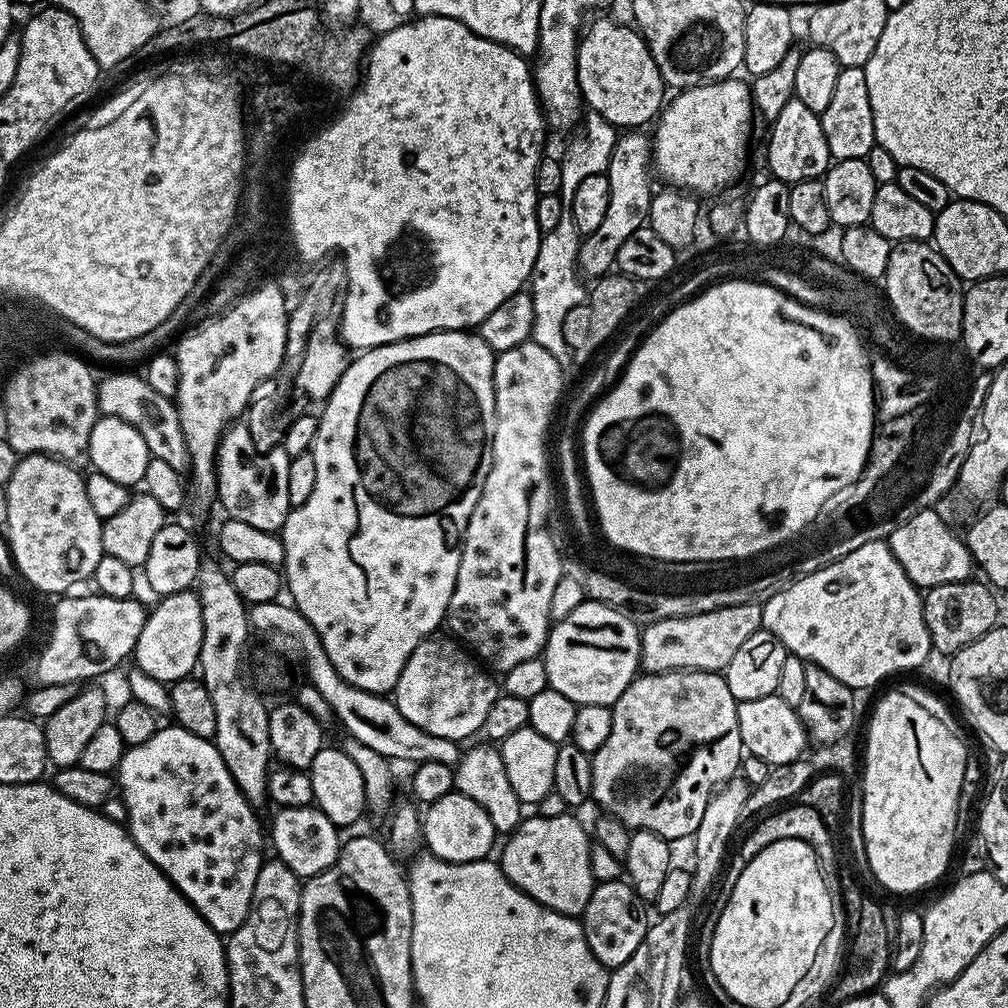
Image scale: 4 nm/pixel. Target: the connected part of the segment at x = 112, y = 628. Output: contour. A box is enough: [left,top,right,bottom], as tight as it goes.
[36,594,149,685]

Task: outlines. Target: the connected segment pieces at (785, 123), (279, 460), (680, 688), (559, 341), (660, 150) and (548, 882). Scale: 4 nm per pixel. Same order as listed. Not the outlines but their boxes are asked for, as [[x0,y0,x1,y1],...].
[[766,99,832,186],[217,422,292,533],[591,670,745,824],[530,210,586,366],[651,78,754,197],[498,814,598,918]]

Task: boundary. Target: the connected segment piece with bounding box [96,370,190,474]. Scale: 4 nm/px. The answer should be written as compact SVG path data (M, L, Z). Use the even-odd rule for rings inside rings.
M120 370L117 376L108 376L99 381L96 390L96 402L100 416L122 418L122 422L130 422L142 438L146 438L148 454L151 458L162 458L162 462L174 466L181 474L189 471L188 447L182 434L182 424L178 418L173 397L158 394L154 386L148 384L143 375L131 376L131 371Z

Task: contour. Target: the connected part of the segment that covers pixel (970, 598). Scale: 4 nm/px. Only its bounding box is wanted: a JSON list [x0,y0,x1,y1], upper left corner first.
[923,578,1000,658]

